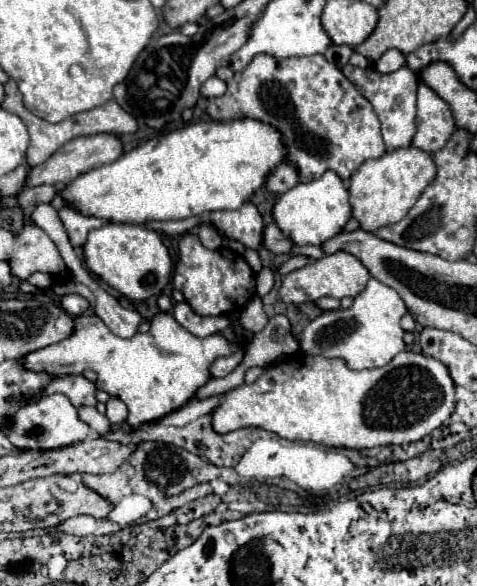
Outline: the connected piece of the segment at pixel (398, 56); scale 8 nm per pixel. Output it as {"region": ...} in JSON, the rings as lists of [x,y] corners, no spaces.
{"region":[[[391,49],[391,51],[387,51],[387,53],[375,63],[375,67],[377,67],[377,71],[381,71],[381,73],[391,73],[391,71],[401,69],[405,63],[407,63],[407,61],[405,61],[405,55],[403,55],[401,51],[397,51],[397,49]]]}

